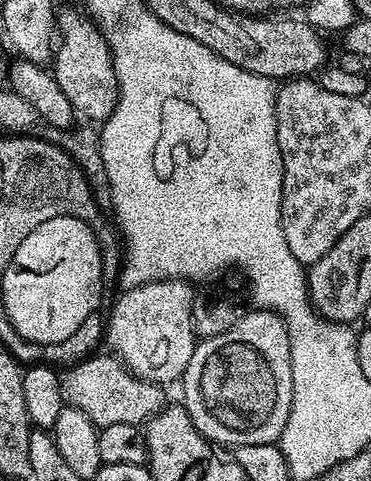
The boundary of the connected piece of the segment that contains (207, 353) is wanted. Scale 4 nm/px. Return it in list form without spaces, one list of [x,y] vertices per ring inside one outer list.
[[[254,308],[253,313],[246,312],[235,323],[235,327],[231,327],[231,331],[223,331],[223,335],[215,335],[198,340],[197,346],[193,348],[191,355],[191,363],[187,363],[187,371],[179,382],[179,388],[185,392],[183,404],[189,417],[195,423],[195,427],[202,433],[210,443],[214,446],[230,445],[236,447],[239,445],[272,445],[280,442],[281,432],[289,418],[291,411],[291,403],[293,402],[293,376],[291,375],[291,347],[289,346],[289,333],[286,331],[280,317],[275,313],[270,313],[268,309]]]

